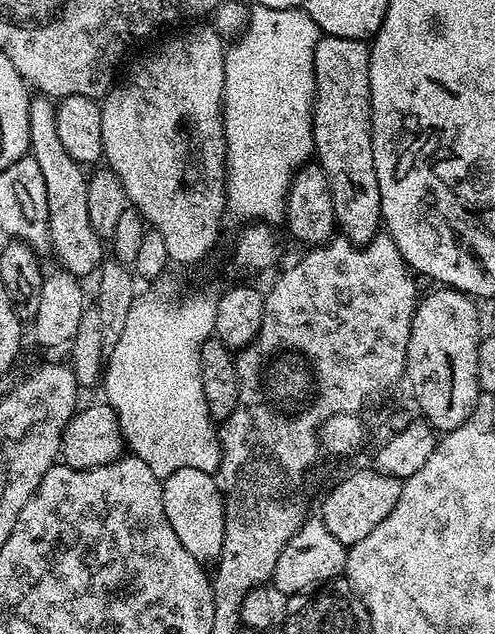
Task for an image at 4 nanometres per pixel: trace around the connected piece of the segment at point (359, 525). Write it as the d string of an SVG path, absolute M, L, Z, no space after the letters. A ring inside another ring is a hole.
M376 470L369 472L353 472L346 480L341 480L325 496L321 504L319 518L335 538L346 546L355 542L363 542L391 510L395 510L395 502L399 502L402 481L396 480L394 476L388 476Z

